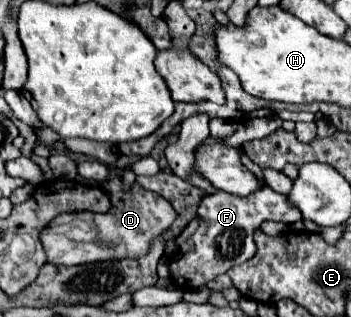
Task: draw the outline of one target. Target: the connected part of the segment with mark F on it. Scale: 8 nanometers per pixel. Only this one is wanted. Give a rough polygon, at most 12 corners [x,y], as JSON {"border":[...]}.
{"border":[[218,191],[170,259],[178,289],[196,289],[256,253],[262,221],[300,221],[286,195]]}

